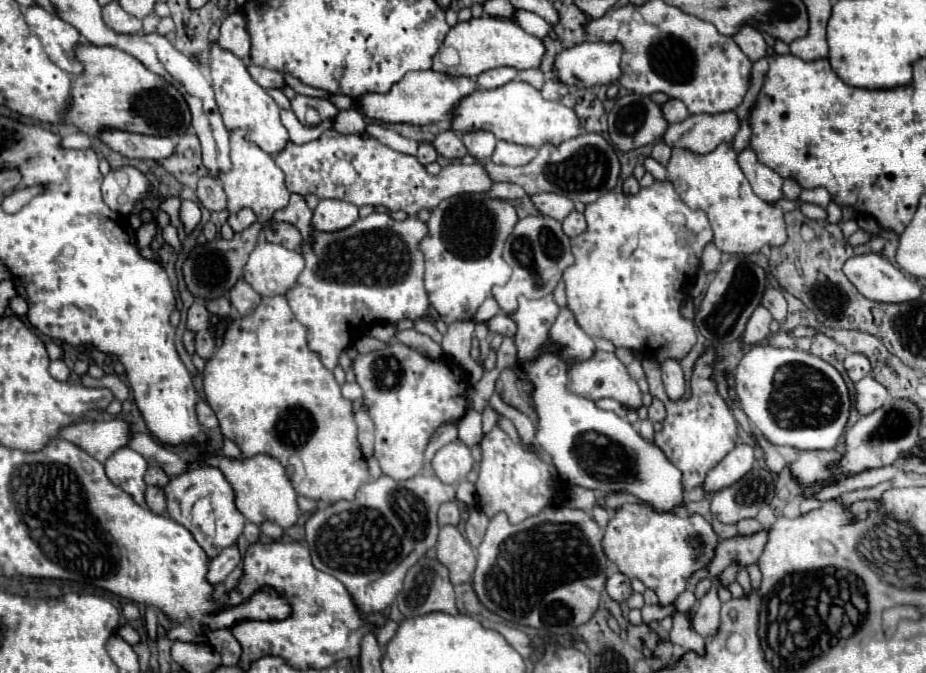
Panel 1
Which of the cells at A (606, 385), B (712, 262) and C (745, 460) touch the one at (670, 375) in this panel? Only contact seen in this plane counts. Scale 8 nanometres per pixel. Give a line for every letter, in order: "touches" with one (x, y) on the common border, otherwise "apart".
A: apart
B: apart
C: apart

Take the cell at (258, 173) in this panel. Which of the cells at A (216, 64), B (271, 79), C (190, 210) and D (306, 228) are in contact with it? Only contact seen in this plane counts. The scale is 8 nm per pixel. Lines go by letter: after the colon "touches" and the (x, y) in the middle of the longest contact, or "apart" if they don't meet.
A: touches (252, 142)
B: apart
C: apart
D: touches (282, 208)

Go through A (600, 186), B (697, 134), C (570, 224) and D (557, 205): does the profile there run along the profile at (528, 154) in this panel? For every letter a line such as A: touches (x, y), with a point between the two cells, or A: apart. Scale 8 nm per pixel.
A: touches (514, 166)
B: apart
C: apart
D: apart

